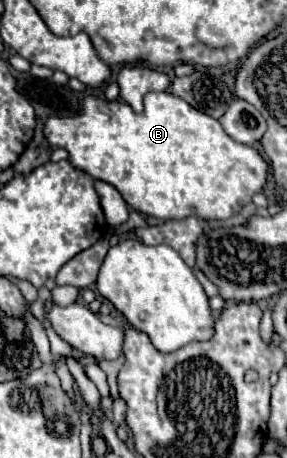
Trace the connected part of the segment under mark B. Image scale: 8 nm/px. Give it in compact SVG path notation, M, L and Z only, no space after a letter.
M149 92L145 96L145 112L141 114L133 112L123 100L109 102L89 96L83 100L79 116L49 118L45 122L45 136L51 146L65 148L69 152L75 168L81 168L93 178L115 186L133 210L161 220L183 220L189 216L203 220L227 220L249 204L255 194L263 192L267 184L269 164L257 148L233 140L223 130L219 120L187 106L187 102L169 92Z

